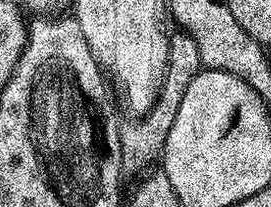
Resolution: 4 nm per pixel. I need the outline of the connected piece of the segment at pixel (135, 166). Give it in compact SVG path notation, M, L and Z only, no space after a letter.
M180 30L174 31L169 37L167 70L161 88L157 91L157 101L151 106L151 110L145 112L144 116L129 118L126 124L124 121L120 125L119 154L121 155L121 170L126 177L140 177L143 170L152 169L156 165L153 163L156 160L158 163L162 159L167 134L171 134L171 126L179 114L179 105L183 102L183 94L187 94L187 86L191 86L193 79L202 70L199 46L195 46L195 38L191 38L186 32Z

